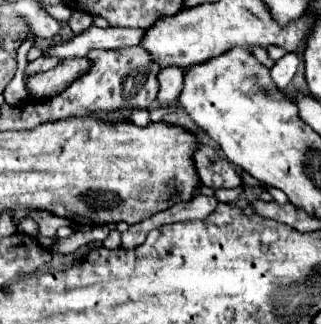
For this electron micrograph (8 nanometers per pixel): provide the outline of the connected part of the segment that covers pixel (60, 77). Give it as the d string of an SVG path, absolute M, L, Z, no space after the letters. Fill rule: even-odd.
M66 58L64 62L58 62L56 68L30 76L28 94L34 98L52 98L52 94L66 90L76 78L80 78L80 74L86 74L90 68L90 58Z

